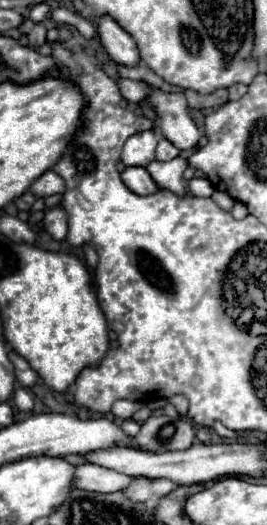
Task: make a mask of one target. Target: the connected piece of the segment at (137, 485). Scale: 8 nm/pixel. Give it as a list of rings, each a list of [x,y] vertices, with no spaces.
[[[134,477],[132,483],[122,491],[124,495],[128,495],[128,499],[132,499],[134,503],[144,503],[148,501],[152,495],[168,495],[176,485],[170,481],[150,481],[144,477]]]

